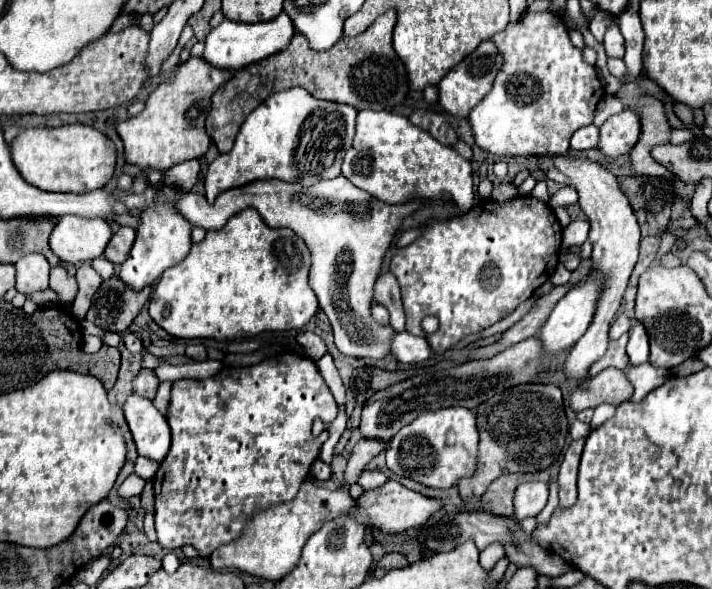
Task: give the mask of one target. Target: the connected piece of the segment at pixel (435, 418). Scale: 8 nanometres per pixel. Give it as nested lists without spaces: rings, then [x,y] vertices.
[[[446,407],[422,413],[412,423],[404,425],[386,447],[386,465],[396,475],[410,477],[428,487],[448,489],[456,485],[460,477],[466,477],[470,471],[474,471],[476,449],[478,429],[474,413],[466,407]]]

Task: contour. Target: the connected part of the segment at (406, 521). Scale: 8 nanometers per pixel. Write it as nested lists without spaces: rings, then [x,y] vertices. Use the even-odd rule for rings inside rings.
[[[388,481],[386,485],[378,487],[378,489],[364,491],[364,495],[356,501],[356,505],[360,507],[360,513],[354,513],[354,517],[364,525],[372,525],[372,527],[382,529],[384,533],[400,533],[408,527],[424,525],[436,511],[442,509],[440,499],[424,497],[422,493],[400,485],[398,481]]]

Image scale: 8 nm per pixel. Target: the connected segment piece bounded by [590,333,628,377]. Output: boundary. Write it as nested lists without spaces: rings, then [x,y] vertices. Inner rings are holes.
[[[624,333],[620,339],[610,341],[610,347],[606,351],[604,357],[600,357],[592,367],[590,367],[590,377],[596,375],[598,371],[606,369],[606,367],[618,367],[618,369],[626,369],[628,367],[628,355],[626,355],[626,343],[628,343],[628,333]]]

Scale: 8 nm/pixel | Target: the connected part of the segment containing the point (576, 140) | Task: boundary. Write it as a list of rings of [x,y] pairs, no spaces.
[[[586,125],[580,127],[578,131],[574,131],[572,139],[570,139],[570,147],[572,149],[592,149],[598,143],[598,127],[596,125]]]

